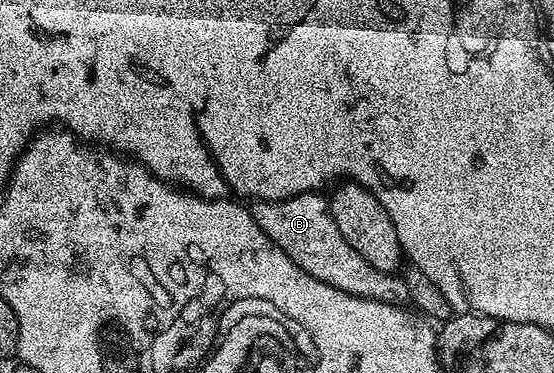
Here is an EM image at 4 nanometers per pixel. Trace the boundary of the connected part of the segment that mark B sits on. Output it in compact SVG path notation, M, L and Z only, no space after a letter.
M316 191L300 192L286 200L254 200L248 205L251 218L299 270L307 270L311 278L319 278L319 282L327 282L327 286L335 286L335 290L343 290L347 294L355 294L359 298L371 298L375 302L387 302L402 306L410 303L407 286L400 275L375 270L367 258L360 256L343 234L339 234L339 226L335 226L335 218L329 213L329 201L323 195L316 196Z

